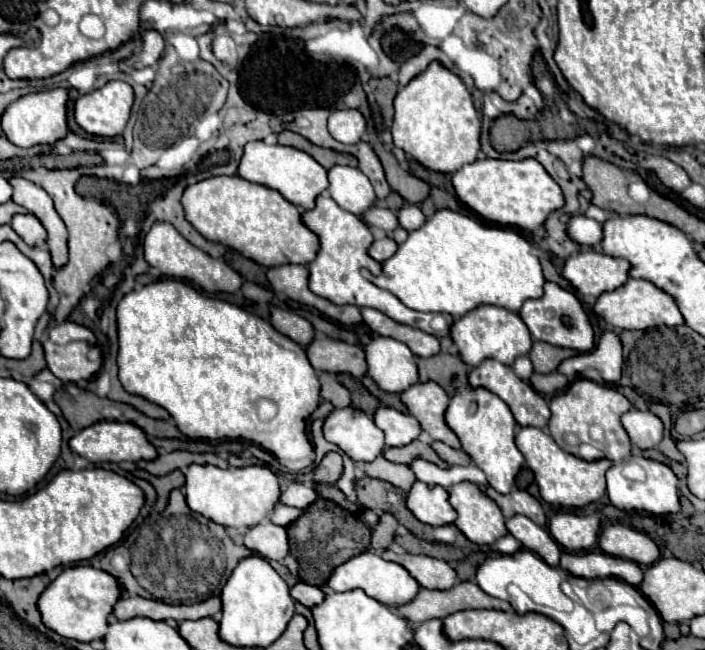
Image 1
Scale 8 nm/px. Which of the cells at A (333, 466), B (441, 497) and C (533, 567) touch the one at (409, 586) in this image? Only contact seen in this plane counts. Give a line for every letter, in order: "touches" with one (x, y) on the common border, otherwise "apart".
A: apart
B: apart
C: apart

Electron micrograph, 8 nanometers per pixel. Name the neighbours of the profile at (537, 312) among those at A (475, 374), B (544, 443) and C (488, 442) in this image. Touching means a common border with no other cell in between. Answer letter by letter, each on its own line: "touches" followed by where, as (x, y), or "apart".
A: apart
B: apart
C: apart

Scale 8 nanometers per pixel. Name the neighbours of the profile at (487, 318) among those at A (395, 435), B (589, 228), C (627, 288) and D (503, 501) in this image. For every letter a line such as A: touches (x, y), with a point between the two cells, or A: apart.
A: apart
B: apart
C: apart
D: apart

